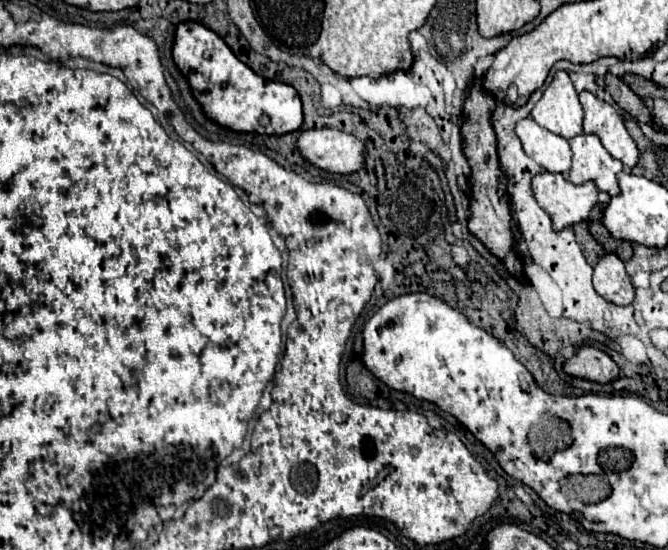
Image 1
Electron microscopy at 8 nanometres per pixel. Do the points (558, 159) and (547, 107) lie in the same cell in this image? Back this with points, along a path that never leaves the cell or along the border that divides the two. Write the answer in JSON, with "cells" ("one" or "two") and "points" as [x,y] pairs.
{"cells":"two","points":[[531,116],[538,124],[547,128],[550,132],[569,139]]}

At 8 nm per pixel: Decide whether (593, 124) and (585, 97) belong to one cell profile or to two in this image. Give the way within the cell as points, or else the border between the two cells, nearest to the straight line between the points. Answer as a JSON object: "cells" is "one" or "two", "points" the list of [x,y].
{"cells":"one","points":[[594,110]]}

